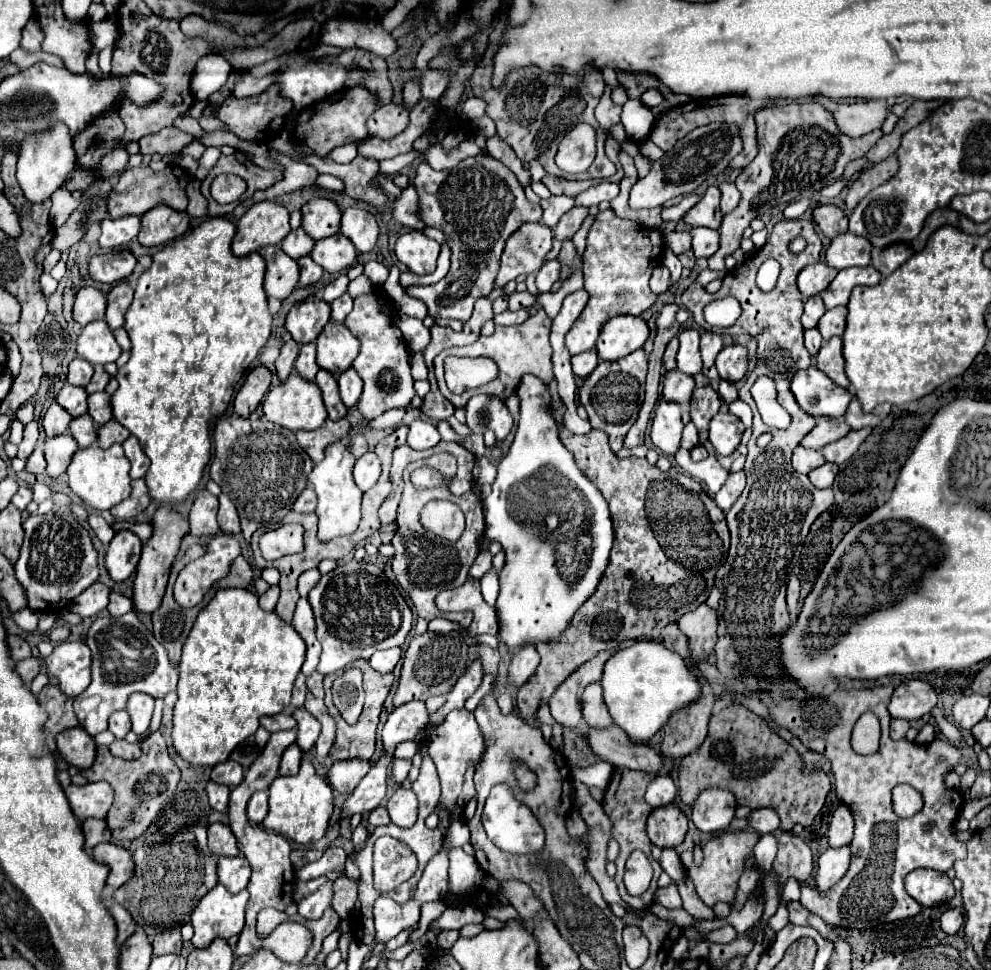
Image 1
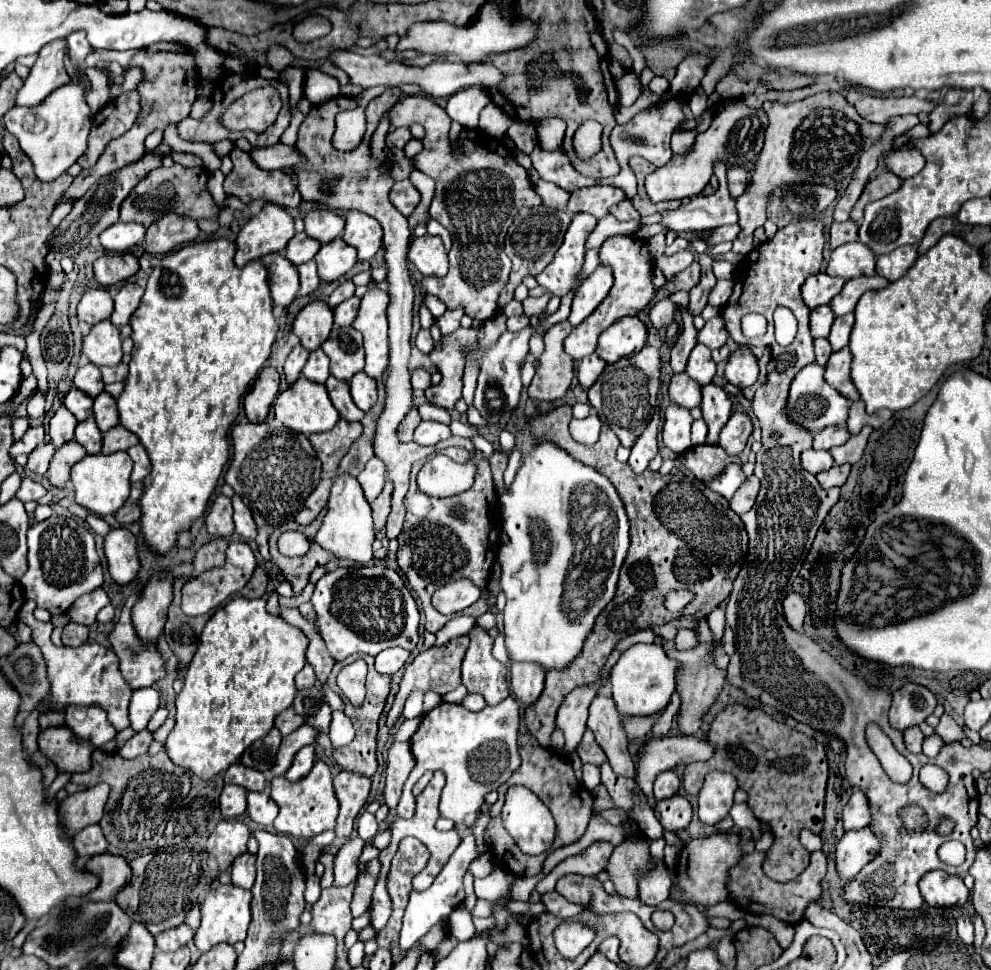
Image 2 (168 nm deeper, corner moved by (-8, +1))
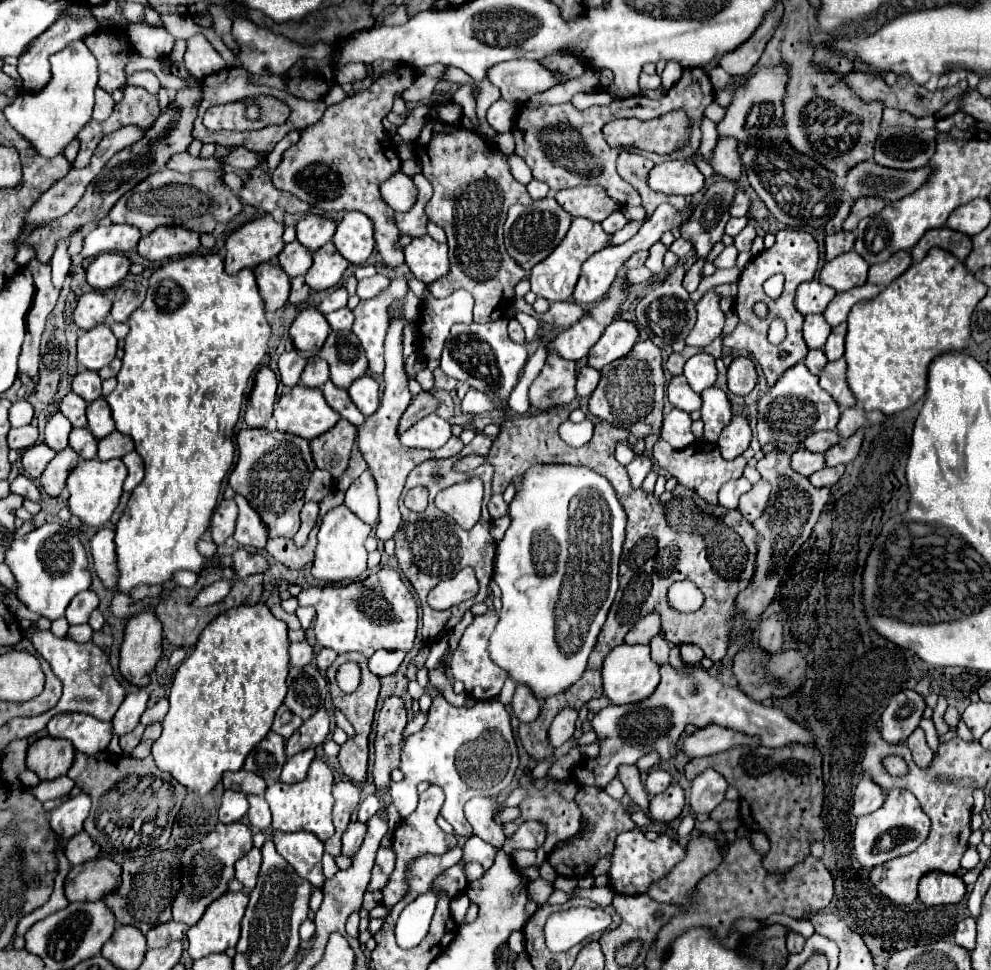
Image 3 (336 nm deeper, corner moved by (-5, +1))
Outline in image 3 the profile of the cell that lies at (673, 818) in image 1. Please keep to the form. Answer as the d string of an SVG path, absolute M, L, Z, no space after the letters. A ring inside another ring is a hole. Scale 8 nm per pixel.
M670 784L668 790L654 796L650 802L650 816L656 822L672 822L682 814L684 808L684 790L678 784Z

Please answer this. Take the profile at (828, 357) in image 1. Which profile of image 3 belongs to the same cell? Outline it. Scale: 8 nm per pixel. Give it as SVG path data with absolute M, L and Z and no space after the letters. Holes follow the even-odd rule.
M838 358L836 362L828 362L820 372L820 386L842 406L854 406L856 398L846 384L846 360Z

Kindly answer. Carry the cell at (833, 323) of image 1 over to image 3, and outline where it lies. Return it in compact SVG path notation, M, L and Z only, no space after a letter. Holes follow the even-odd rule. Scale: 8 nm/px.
M846 322L832 328L828 342L824 344L824 352L826 352L828 360L838 360L844 354L844 338L846 338Z

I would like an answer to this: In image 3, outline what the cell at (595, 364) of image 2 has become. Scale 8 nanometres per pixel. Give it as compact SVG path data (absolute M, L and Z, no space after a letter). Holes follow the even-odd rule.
M582 366L580 372L578 372L578 382L576 382L576 392L578 392L578 396L586 396L586 398L588 398L588 396L594 392L598 380L600 380L600 372L598 372L596 368L592 368L592 366Z

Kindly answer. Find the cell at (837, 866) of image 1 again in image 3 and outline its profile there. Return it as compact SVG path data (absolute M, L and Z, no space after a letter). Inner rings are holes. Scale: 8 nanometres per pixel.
M894 790L886 796L886 802L882 804L882 808L878 808L868 816L858 818L852 834L852 852L860 862L860 866L870 870L892 858L910 854L928 838L928 832L930 832L930 818L922 812L916 796L910 792Z

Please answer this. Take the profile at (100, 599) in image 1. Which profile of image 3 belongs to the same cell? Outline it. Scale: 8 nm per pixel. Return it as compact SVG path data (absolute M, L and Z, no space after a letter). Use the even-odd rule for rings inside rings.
M84 590L72 598L66 610L66 618L70 624L88 624L92 610L98 608L98 596L92 590Z

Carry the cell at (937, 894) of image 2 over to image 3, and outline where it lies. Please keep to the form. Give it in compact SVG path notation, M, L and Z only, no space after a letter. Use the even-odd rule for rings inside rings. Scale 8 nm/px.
M930 872L920 878L918 886L918 898L926 906L938 906L938 904L958 904L966 894L966 884L956 874L944 874L944 872Z

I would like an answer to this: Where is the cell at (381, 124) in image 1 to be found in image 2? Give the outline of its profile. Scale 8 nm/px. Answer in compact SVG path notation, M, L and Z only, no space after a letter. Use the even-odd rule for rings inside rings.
M407 96L391 108L389 119L396 128L409 127L409 124L413 123L419 123L425 128L423 150L415 156L413 164L423 174L435 178L437 188L435 188L435 198L431 202L429 214L431 218L437 218L451 232L451 238L453 238L453 248L449 250L449 272L443 278L423 278L421 282L423 290L427 294L437 296L447 308L465 306L467 316L479 318L485 322L491 316L495 316L499 294L505 288L509 280L509 272L511 272L511 260L501 250L501 242L499 242L501 230L507 230L511 226L513 216L519 212L521 206L539 206L541 198L533 190L527 170L515 162L515 154L503 144L503 140L491 138L477 128L477 130L461 130L453 146L453 140L449 138L451 120L447 118L447 112L441 106L437 106L431 98Z

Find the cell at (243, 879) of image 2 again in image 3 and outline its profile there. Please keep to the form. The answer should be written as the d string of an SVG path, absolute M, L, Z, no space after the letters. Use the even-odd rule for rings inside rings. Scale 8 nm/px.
M252 848L246 856L236 862L236 880L244 886L246 892L252 892L256 886L256 876L260 870L260 850Z

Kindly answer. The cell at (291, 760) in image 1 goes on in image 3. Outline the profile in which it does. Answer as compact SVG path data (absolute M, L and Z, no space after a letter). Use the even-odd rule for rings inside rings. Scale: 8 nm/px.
M304 750L300 754L294 754L292 758L286 760L286 764L282 768L282 774L280 774L280 780L288 782L288 784L304 780L312 760L314 760L314 750Z

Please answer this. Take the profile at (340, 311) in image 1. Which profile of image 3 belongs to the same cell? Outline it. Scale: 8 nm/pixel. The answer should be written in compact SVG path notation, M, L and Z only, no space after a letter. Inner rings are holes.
M340 308L340 310L334 310L332 314L328 314L326 320L332 326L332 330L350 330L352 322L354 322L354 314L350 308Z

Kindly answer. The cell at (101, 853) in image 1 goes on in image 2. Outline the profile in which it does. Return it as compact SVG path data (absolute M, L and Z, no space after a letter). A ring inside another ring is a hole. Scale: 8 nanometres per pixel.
M109 852L97 854L87 860L85 870L99 876L99 884L93 892L85 896L85 900L113 900L115 894L129 882L131 868L123 856L113 856Z

